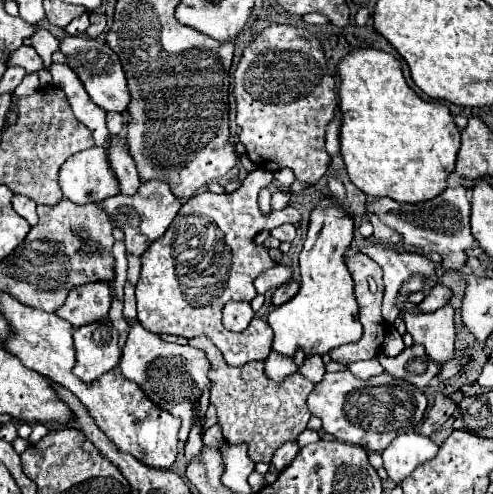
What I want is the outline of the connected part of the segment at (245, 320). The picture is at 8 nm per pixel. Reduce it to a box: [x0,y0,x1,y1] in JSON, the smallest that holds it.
[222,301,254,331]

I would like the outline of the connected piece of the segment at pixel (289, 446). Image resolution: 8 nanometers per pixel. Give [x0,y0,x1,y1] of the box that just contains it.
[270,441,298,471]

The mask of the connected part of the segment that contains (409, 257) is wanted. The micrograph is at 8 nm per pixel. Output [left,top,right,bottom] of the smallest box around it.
[362,247,440,323]

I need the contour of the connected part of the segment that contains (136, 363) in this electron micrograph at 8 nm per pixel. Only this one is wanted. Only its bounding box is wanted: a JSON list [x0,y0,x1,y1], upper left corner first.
[118,283,210,443]

